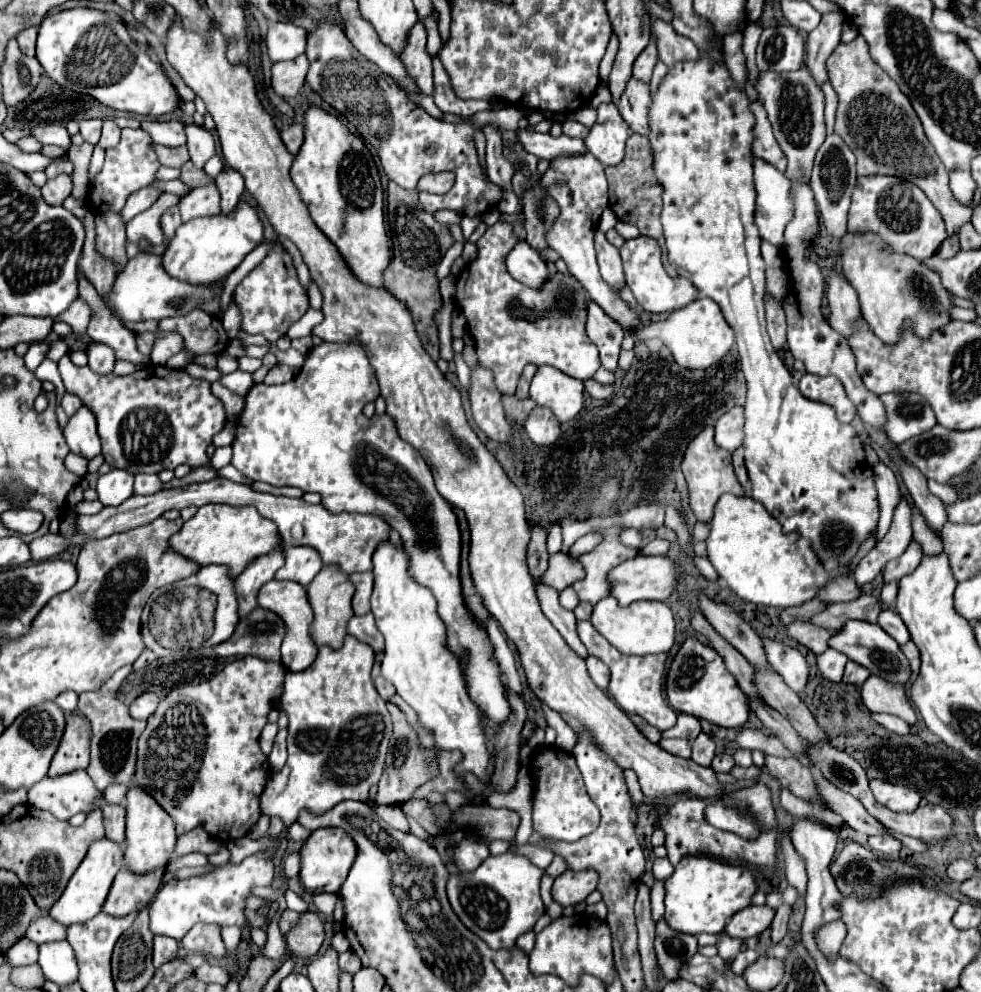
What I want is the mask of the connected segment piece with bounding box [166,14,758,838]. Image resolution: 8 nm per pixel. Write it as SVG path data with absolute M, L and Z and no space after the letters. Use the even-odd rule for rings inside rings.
M174 16L166 34L168 62L196 92L196 96L204 100L216 122L226 164L244 176L246 190L258 202L276 234L290 238L298 246L324 296L324 320L314 326L312 336L318 336L324 342L358 342L358 346L366 350L380 384L380 394L386 398L386 414L396 420L400 438L424 456L436 480L438 492L466 514L472 534L468 558L472 582L488 612L500 622L506 636L516 644L534 694L556 710L576 732L590 730L596 744L602 746L622 770L632 768L638 774L638 782L646 796L668 798L678 792L690 792L708 802L704 812L708 824L720 830L732 830L744 838L754 838L758 834L756 822L718 802L722 790L714 770L668 754L658 744L648 742L630 722L626 712L622 712L616 702L588 678L584 660L578 658L566 642L562 642L558 630L554 630L552 622L542 614L534 580L526 566L530 530L520 490L512 484L498 460L470 428L458 388L446 380L430 354L426 354L422 340L414 330L410 310L406 310L406 306L402 306L386 288L360 282L340 256L338 248L314 224L288 174L294 156L286 150L270 114L258 102L248 68L244 64L230 64L226 50L228 42L224 34L218 32L214 22L210 24L208 38L204 38L198 32L186 32L182 16Z

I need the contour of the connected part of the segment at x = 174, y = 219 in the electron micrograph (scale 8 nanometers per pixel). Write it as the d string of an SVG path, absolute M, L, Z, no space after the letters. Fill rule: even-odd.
M174 206L174 208L168 208L168 210L162 214L160 226L162 226L162 232L164 232L164 236L166 236L166 242L162 244L162 248L172 242L172 238L174 238L174 234L176 234L176 228L178 228L180 224L182 224L182 220L180 220L180 214L178 214L178 208L176 208L176 206Z

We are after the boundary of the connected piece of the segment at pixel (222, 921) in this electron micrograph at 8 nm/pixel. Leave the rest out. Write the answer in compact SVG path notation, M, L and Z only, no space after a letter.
M256 852L244 858L240 864L228 862L226 866L218 866L208 874L190 876L186 880L170 880L164 882L154 900L150 902L150 930L154 934L170 936L182 940L186 932L202 922L202 924L218 924L218 926L238 926L244 930L248 926L244 908L246 898L252 894L256 886L270 886L274 880L274 862L266 852Z

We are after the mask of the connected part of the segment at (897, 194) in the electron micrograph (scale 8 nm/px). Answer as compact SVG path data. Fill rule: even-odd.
M858 176L848 214L848 232L872 232L886 242L890 252L910 254L918 260L930 258L948 238L942 214L938 214L926 194L912 182L906 182L896 176Z

